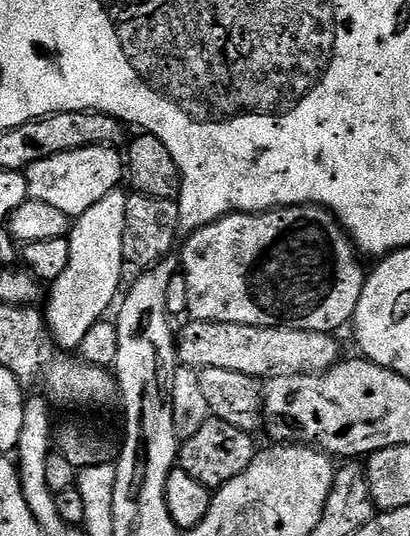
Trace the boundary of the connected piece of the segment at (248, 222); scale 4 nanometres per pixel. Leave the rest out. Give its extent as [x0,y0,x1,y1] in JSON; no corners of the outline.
[178,204,366,333]

